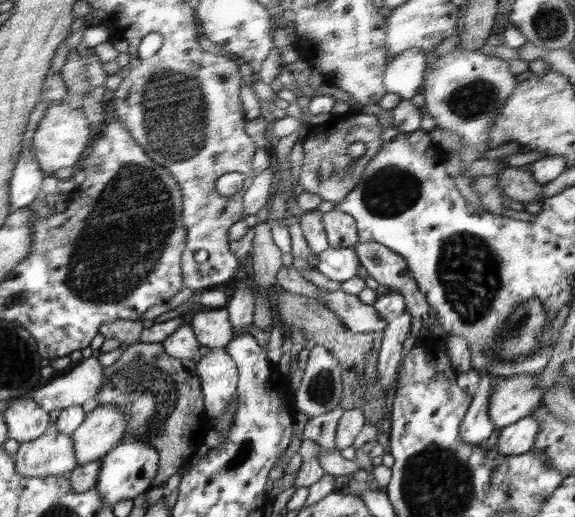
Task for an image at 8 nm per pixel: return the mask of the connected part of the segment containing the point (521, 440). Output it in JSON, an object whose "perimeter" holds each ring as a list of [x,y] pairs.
{"perimeter":[[[523,416],[519,421],[502,427],[496,444],[503,455],[521,455],[530,451],[537,439],[540,425],[535,416]]]}

